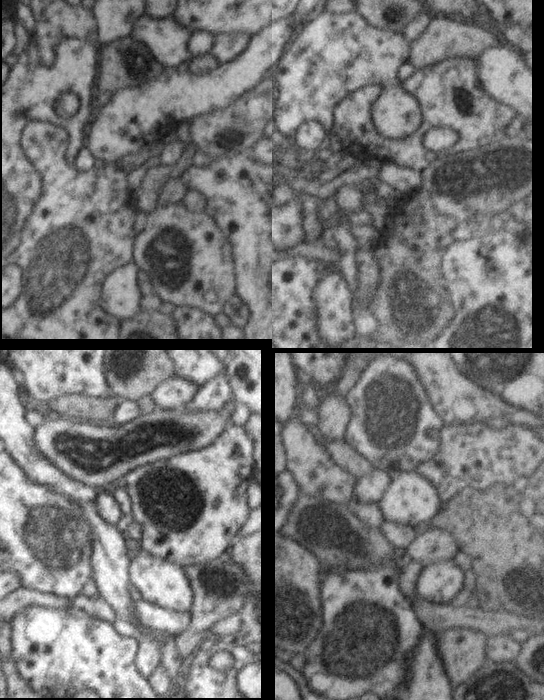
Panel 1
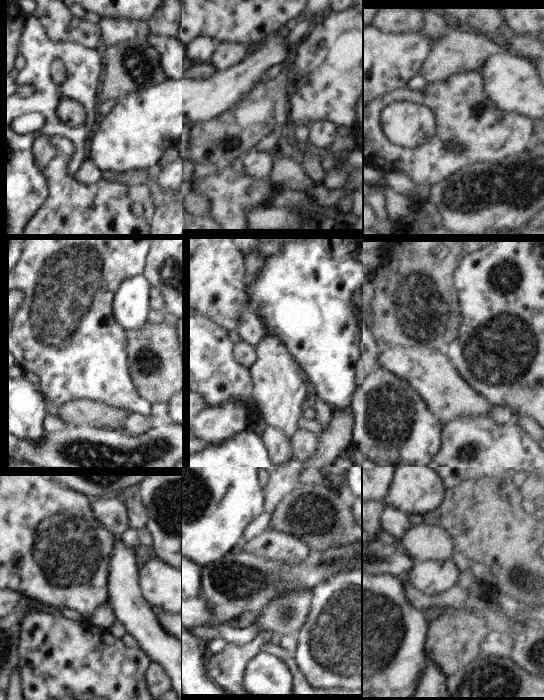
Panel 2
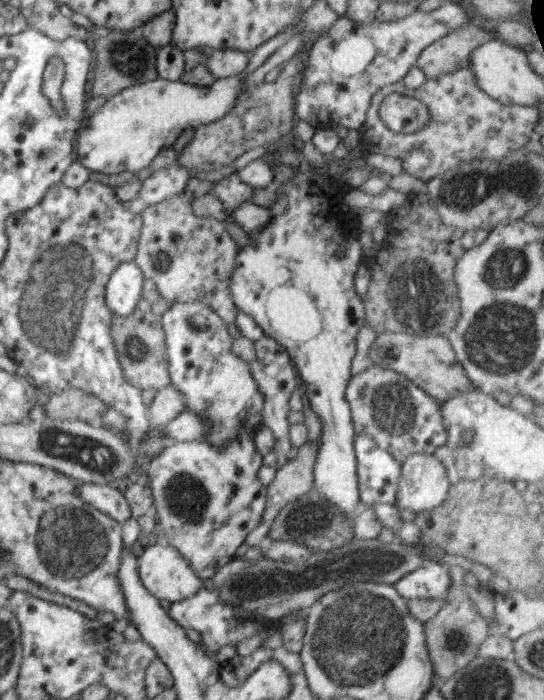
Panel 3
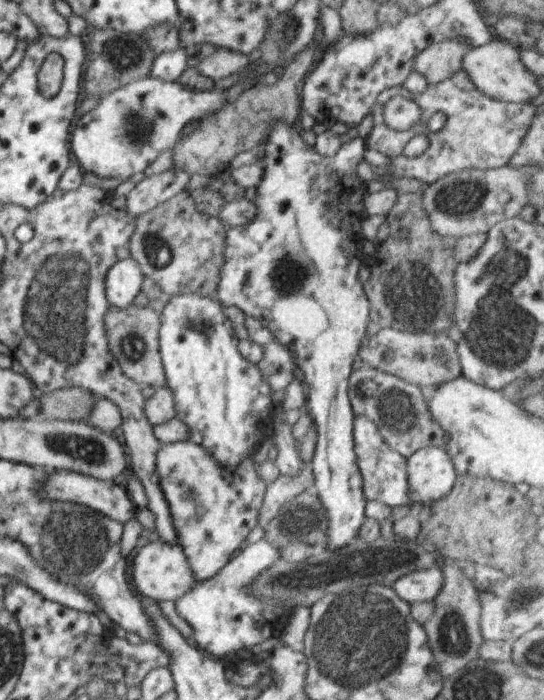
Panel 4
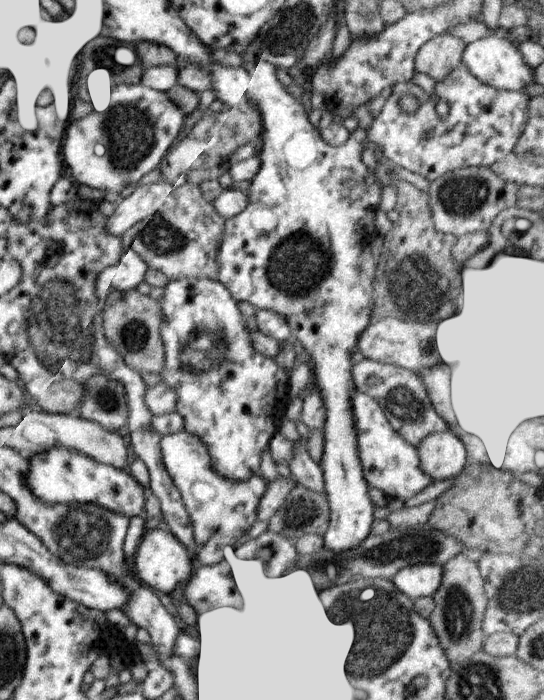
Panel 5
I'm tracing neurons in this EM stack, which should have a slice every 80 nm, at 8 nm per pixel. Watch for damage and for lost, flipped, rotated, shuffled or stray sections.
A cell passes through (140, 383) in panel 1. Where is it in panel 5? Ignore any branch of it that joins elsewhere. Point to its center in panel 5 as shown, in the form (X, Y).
(131, 321)

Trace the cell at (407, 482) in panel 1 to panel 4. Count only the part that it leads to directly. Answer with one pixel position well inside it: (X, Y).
(432, 473)

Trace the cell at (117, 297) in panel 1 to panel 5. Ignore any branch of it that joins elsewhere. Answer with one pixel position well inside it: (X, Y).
(126, 270)

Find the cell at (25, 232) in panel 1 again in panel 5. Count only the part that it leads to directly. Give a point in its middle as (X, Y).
(44, 327)

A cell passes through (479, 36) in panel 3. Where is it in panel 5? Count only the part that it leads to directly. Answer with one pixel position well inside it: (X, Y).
(441, 55)

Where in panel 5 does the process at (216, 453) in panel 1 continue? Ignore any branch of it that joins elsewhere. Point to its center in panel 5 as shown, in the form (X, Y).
(221, 510)

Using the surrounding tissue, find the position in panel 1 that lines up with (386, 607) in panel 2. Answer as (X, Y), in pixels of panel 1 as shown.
(388, 612)

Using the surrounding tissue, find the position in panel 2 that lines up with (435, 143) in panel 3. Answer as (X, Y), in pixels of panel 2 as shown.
(436, 151)

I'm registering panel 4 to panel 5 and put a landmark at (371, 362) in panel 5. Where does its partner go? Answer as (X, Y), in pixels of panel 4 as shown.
(366, 371)

